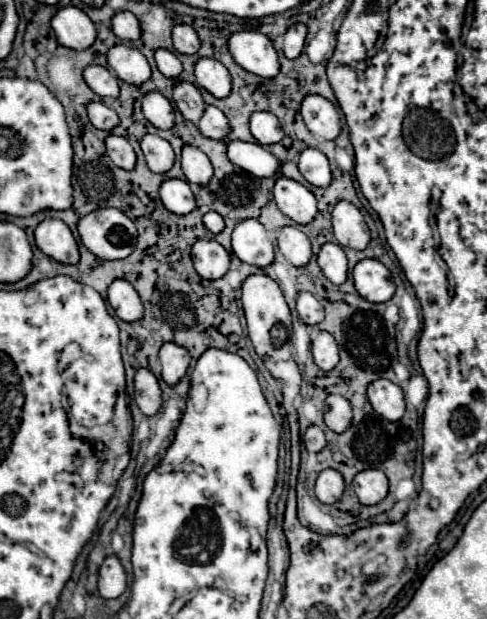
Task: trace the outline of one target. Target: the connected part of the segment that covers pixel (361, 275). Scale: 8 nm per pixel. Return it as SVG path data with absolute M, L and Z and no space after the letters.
M364 259L354 267L354 283L358 293L370 303L386 303L396 291L390 271L376 259Z

